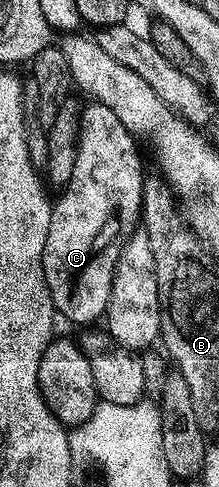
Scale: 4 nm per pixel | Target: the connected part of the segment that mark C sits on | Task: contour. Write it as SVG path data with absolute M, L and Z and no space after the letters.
M97 102L87 103L82 109L78 125L78 153L72 178L61 189L59 200L53 201L48 222L48 238L42 251L44 278L48 282L50 297L59 317L67 316L74 324L90 326L93 320L101 321L112 294L112 278L116 262L126 241L134 235L142 215L142 185L144 171L138 157L139 145L124 123L108 106Z

